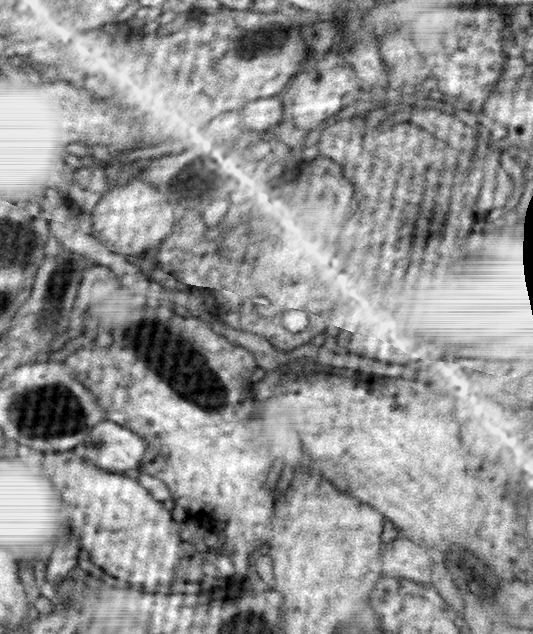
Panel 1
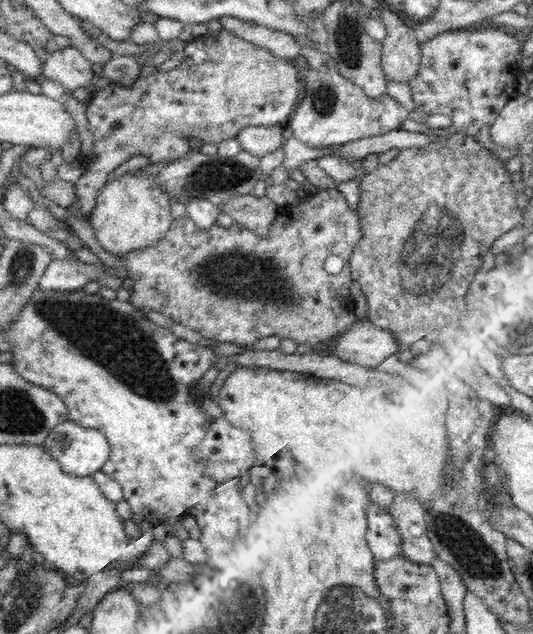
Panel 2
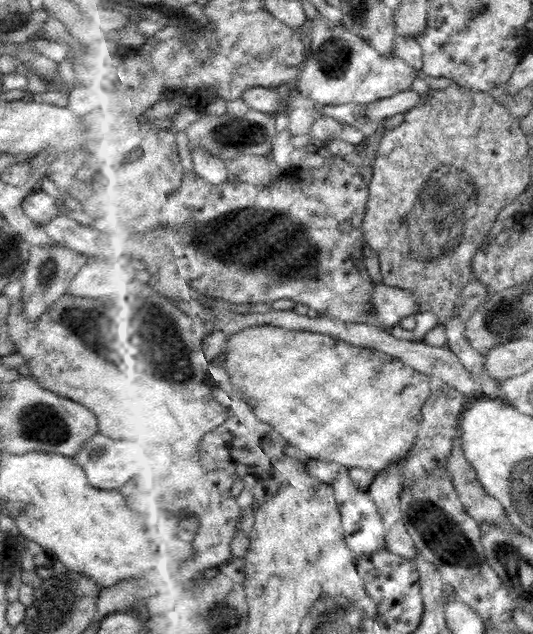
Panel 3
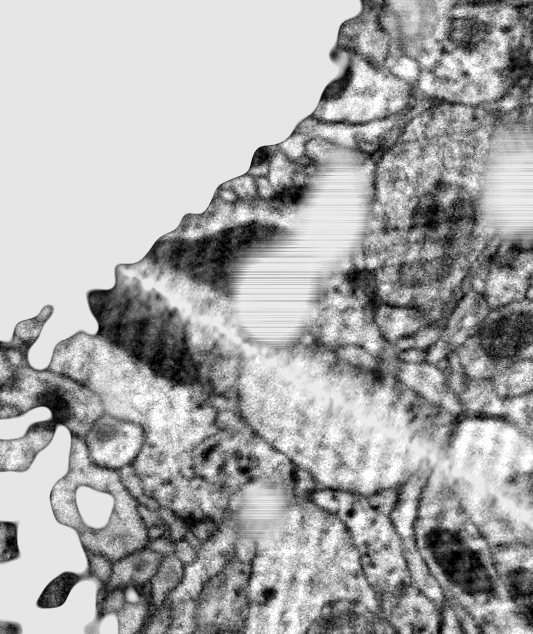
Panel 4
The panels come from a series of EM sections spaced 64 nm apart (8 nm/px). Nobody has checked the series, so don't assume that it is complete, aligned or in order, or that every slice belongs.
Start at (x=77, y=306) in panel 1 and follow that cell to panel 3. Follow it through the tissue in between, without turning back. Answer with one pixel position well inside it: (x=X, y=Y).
(x=98, y=280)

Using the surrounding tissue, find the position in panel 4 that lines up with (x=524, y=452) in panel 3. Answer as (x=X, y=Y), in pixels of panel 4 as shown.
(x=519, y=474)

